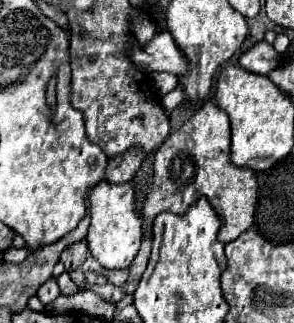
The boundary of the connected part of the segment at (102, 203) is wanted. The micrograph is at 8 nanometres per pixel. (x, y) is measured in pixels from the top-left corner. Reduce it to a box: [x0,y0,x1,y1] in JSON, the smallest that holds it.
[87,180,141,268]

